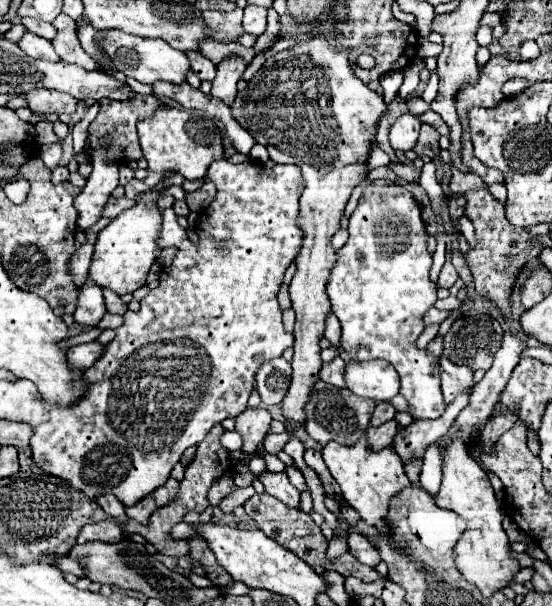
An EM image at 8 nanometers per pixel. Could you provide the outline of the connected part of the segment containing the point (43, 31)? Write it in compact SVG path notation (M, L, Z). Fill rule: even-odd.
M21 18L21 24L27 28L27 32L33 32L33 34L43 36L43 38L53 38L57 34L55 28L53 28L53 24L41 22L37 18Z

